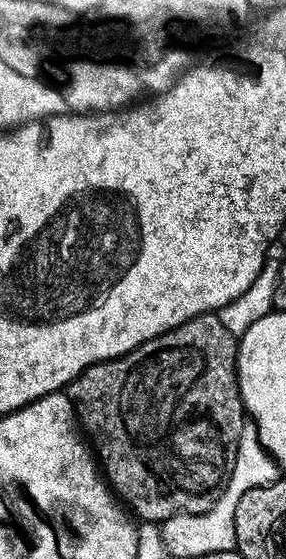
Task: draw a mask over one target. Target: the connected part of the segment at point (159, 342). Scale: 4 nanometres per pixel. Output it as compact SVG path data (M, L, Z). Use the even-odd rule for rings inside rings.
M217 312L200 314L183 324L179 324L173 330L168 330L162 334L154 334L148 342L144 342L131 352L119 356L115 361L104 362L95 368L91 368L71 387L73 407L92 449L99 459L99 465L106 479L116 487L119 494L119 489L121 489L122 495L120 494L120 497L134 511L137 509L145 517L145 520L161 520L184 506L207 502L215 492L219 492L219 488L223 488L223 484L227 480L227 472L231 468L231 460L237 447L237 432L241 428L241 420L246 413L245 384L241 376L241 366L243 370L243 342L237 339L236 332L219 315L220 313Z

